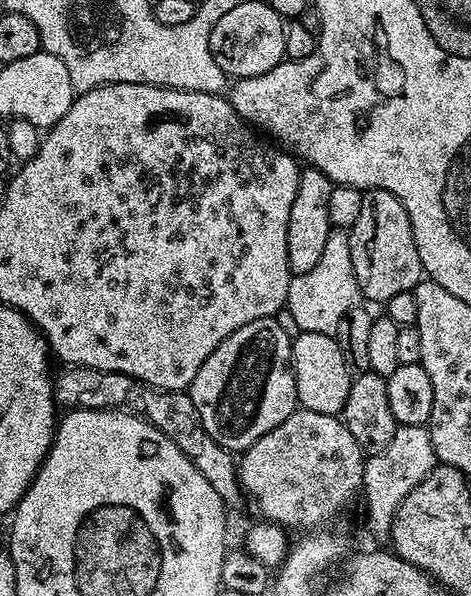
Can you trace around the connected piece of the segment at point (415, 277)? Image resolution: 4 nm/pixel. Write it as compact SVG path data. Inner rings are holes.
M365 190L362 213L354 220L347 235L354 276L361 295L365 299L368 297L369 303L386 304L390 296L398 296L398 292L415 291L425 277L424 265L414 244L410 216L406 216L406 208L402 208L398 196L385 190Z

